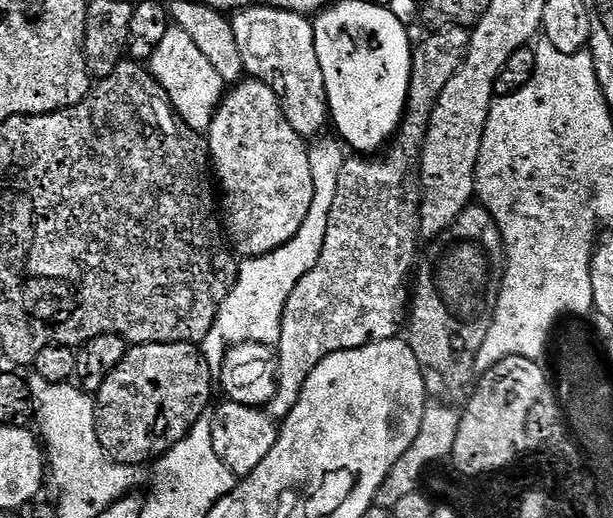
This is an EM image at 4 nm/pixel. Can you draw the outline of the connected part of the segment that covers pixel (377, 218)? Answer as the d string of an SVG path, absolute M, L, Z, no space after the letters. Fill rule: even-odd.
M454 25L444 26L444 31L439 31L436 35L431 35L423 43L423 48L414 52L411 60L411 92L408 95L408 104L410 113L404 115L403 124L399 127L397 138L392 140L390 147L378 157L351 157L346 162L344 160L340 164L338 173L337 197L335 198L335 206L333 212L330 213L330 223L326 230L325 243L322 246L321 257L317 261L317 265L309 271L294 287L293 293L290 294L289 301L285 305L285 313L282 315L282 335L277 344L277 354L279 359L279 387L277 393L269 404L269 411L272 416L285 417L295 408L299 400L300 391L303 388L309 374L313 371L317 364L320 364L325 357L331 356L333 353L344 352L345 349L361 348L367 344L376 343L377 341L389 340L396 338L400 334L400 327L406 322L407 312L409 309L409 297L405 295L403 285L410 273L417 255L419 247L419 239L422 240L423 234L420 229L420 205L422 198L418 195L409 195L401 188L411 169L414 170L420 157L422 156L423 138L427 136L427 128L425 125L433 113L435 102L439 100L441 89L445 89L445 85L449 85L449 81L459 71L459 66L463 64L463 60L467 57L467 49L471 45L471 37L466 27L457 27Z

